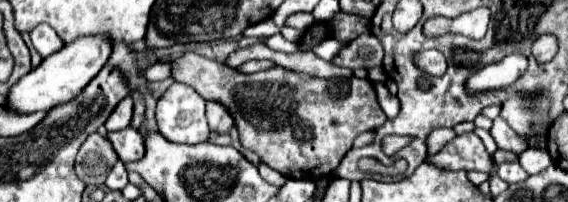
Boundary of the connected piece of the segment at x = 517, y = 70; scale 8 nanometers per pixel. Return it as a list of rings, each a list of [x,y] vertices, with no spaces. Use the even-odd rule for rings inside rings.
[[[506,56],[500,64],[492,64],[472,74],[468,80],[470,92],[482,92],[490,88],[502,88],[516,82],[526,68],[526,60],[522,56]]]

